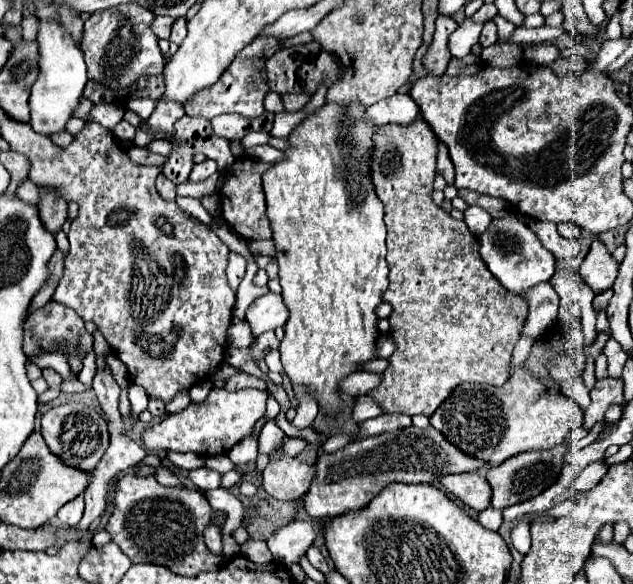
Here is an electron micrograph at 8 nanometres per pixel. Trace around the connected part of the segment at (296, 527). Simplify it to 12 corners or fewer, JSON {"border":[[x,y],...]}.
{"border":[[295,521],[271,533],[277,563],[299,563],[311,547],[315,523]]}

